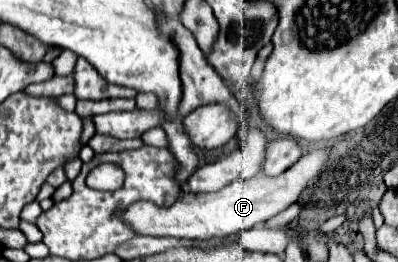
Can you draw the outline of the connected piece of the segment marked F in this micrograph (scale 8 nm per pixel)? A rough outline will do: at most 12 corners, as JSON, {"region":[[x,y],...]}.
{"region":[[310,150],[276,178],[116,212],[138,236],[210,240],[262,226],[322,172]]}

